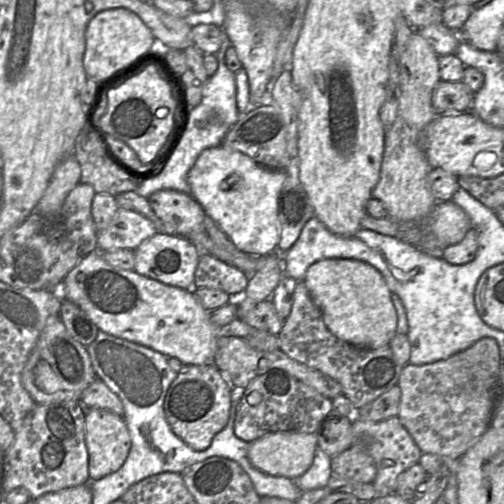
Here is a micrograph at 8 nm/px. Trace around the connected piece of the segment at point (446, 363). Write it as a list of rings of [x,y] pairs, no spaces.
[[[484,337],[447,359],[424,365],[406,364],[398,386],[401,390],[398,418],[422,454],[437,454],[458,460],[490,426],[500,391],[500,351],[495,339]]]

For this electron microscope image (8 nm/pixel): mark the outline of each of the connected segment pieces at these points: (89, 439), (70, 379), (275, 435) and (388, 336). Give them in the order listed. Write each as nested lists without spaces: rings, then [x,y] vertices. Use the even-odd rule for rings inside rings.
[[[91,408],[86,415],[85,442],[90,481],[117,471],[131,448],[131,437],[123,417],[100,408]]]
[[[59,316],[50,317],[22,371],[22,384],[37,404],[78,401],[82,392],[97,379],[85,346],[73,339]]]
[[[295,431],[273,432],[251,442],[247,457],[256,469],[268,475],[283,476],[295,480],[310,468],[317,447],[317,433],[307,434]]]
[[[323,259],[308,267],[303,282],[320,309],[325,326],[337,338],[356,347],[377,349],[389,345],[397,333],[397,314],[391,300],[392,292],[381,273],[372,265],[356,259]]]

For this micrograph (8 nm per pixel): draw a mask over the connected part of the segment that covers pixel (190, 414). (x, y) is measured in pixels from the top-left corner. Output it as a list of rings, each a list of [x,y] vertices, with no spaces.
[[[189,365],[178,373],[164,398],[164,414],[173,433],[196,451],[206,450],[229,419],[231,385],[214,365]]]

